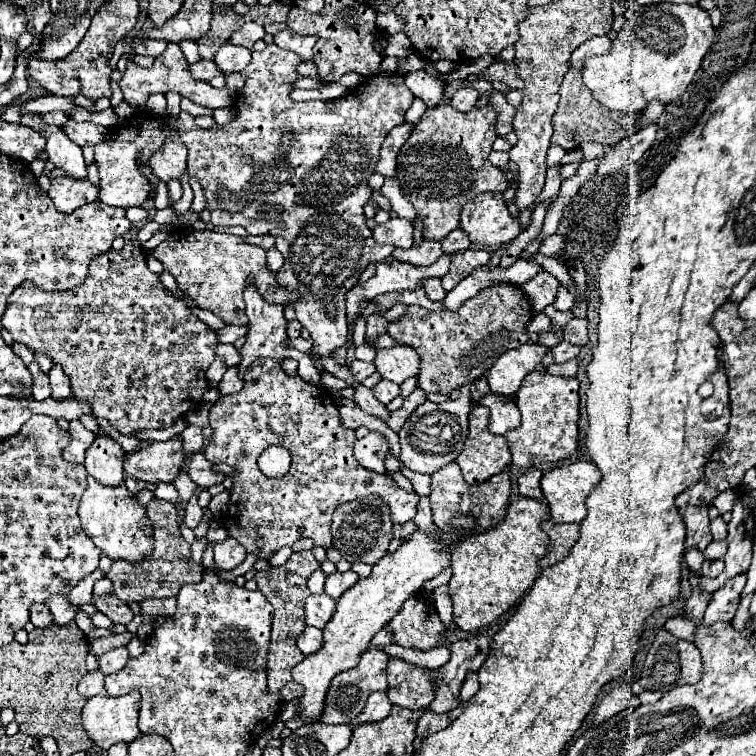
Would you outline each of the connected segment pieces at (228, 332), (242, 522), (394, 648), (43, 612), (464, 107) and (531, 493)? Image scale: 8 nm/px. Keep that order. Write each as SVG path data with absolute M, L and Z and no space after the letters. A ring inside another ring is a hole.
M248 325L245 326L225 326L225 328L219 328L219 330L215 330L215 334L217 334L217 338L219 338L219 342L223 342L223 344L233 344L237 338L241 338L247 335Z
M257 358L243 378L245 386L239 394L233 396L221 396L211 408L209 408L209 428L213 430L211 442L205 448L205 456L213 464L229 464L235 466L233 476L233 490L229 500L229 510L223 518L223 526L227 528L229 536L233 536L239 544L245 546L247 552L255 552L257 558L267 558L275 554L283 546L293 546L299 538L311 538L315 546L329 548L331 546L331 514L333 510L349 500L377 494L381 496L389 508L391 518L395 524L409 522L419 504L419 496L415 492L407 492L395 484L395 480L389 474L375 474L371 470L365 470L357 464L353 458L353 444L355 444L355 432L345 430L339 420L339 410L333 402L333 398L325 390L317 390L317 386L307 384L299 376L289 376L281 368L279 360L275 358ZM271 444L285 446L291 452L291 468L283 478L267 478L257 468L257 456ZM255 538L263 538L263 548L255 546Z
M391 644L385 647L377 647L377 649L384 651L389 657L396 657L428 669L439 669L450 660L451 656L448 647L437 647L423 652L417 649L403 648L398 644Z
M35 604L29 610L29 620L35 628L47 628L53 622L53 614L47 610L45 604Z
M461 88L461 90L453 96L451 106L457 108L457 110L461 110L461 112L469 112L469 110L475 106L477 100L479 100L479 92L477 92L475 88Z
M529 468L521 478L519 478L519 494L525 498L535 498L539 502L543 502L543 494L539 488L539 480L541 480L541 472L535 468Z

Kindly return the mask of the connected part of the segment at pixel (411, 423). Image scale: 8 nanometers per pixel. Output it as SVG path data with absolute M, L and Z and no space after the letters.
M469 384L460 388L459 400L447 400L441 404L423 402L403 424L399 430L399 442L401 442L401 462L421 474L433 474L439 468L455 462L455 458L461 454L465 436L467 436L467 418L471 412L469 404Z

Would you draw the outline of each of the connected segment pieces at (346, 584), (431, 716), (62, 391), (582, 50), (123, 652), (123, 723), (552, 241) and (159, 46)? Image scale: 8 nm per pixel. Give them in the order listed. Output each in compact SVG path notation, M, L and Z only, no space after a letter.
M349 570L349 572L333 572L333 574L329 574L327 580L325 580L325 592L327 592L331 598L339 600L339 596L341 596L345 590L349 590L357 580L359 580L359 576L357 576L353 570Z
M425 710L423 716L419 718L419 724L417 724L417 736L419 738L427 738L429 734L433 734L435 730L443 730L451 724L449 720L449 714L435 714L431 710Z
M53 364L53 368L47 372L49 380L51 380L51 390L53 390L53 398L57 400L65 400L71 398L71 386L69 386L69 378L63 374L63 368Z
M595 36L595 38L587 40L583 46L579 46L579 48L573 52L573 56L571 56L571 66L573 66L575 70L579 70L587 58L594 55L607 54L610 48L611 40L609 40L607 36Z
M121 646L113 648L113 650L107 650L97 660L99 660L99 668L101 668L103 674L115 674L129 660L129 652L127 652L126 646Z
M129 692L121 698L93 696L83 706L83 728L87 736L101 748L109 750L119 742L133 742L139 738L139 694Z
M553 234L553 236L545 238L543 244L541 244L541 254L545 254L545 256L563 254L563 242L567 242L567 240L563 236L559 236L559 234Z
M145 40L145 42L141 42L141 46L137 46L135 48L135 52L139 54L139 56L159 56L159 54L163 54L163 50L167 48L167 42L163 42L163 40Z

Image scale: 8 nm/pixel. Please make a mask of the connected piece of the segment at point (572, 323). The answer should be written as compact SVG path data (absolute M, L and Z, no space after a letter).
M573 318L563 326L565 340L577 346L587 344L587 318Z

